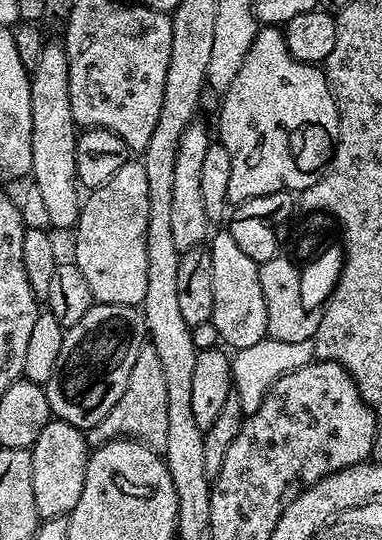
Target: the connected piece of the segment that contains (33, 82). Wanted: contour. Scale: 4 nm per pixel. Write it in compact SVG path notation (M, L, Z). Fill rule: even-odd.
M43 43L42 52L33 61L30 72L30 97L32 98L32 181L42 199L41 211L48 218L50 228L73 229L78 222L80 185L76 174L76 142L78 132L72 118L72 98L68 94L68 58L65 43Z

